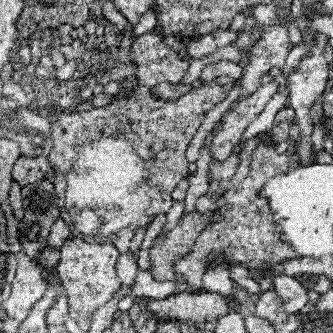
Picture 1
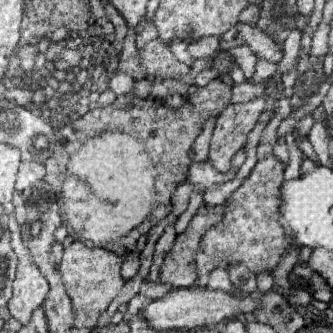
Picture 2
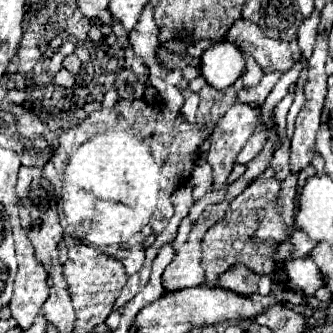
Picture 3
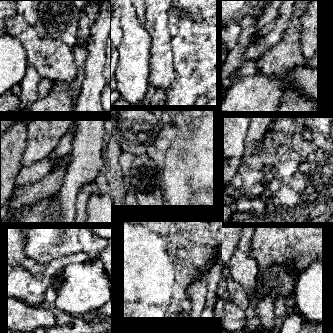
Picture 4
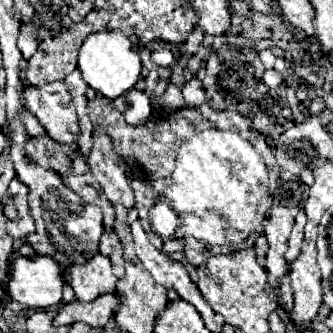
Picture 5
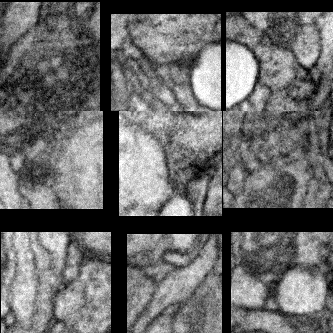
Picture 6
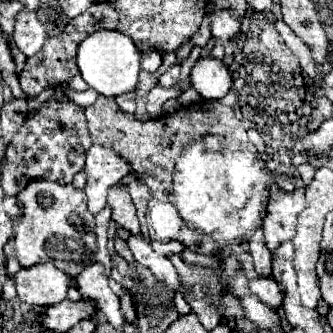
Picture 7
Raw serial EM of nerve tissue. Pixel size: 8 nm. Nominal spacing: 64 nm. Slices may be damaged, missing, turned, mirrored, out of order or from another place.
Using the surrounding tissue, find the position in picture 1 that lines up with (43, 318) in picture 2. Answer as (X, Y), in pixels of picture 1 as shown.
(43, 318)

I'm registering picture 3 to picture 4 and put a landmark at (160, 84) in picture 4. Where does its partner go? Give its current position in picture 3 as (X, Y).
(55, 313)

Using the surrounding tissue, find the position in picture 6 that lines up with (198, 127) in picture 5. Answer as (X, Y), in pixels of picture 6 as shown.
(142, 120)

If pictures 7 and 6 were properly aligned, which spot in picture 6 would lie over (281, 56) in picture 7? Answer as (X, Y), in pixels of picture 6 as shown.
(39, 57)

